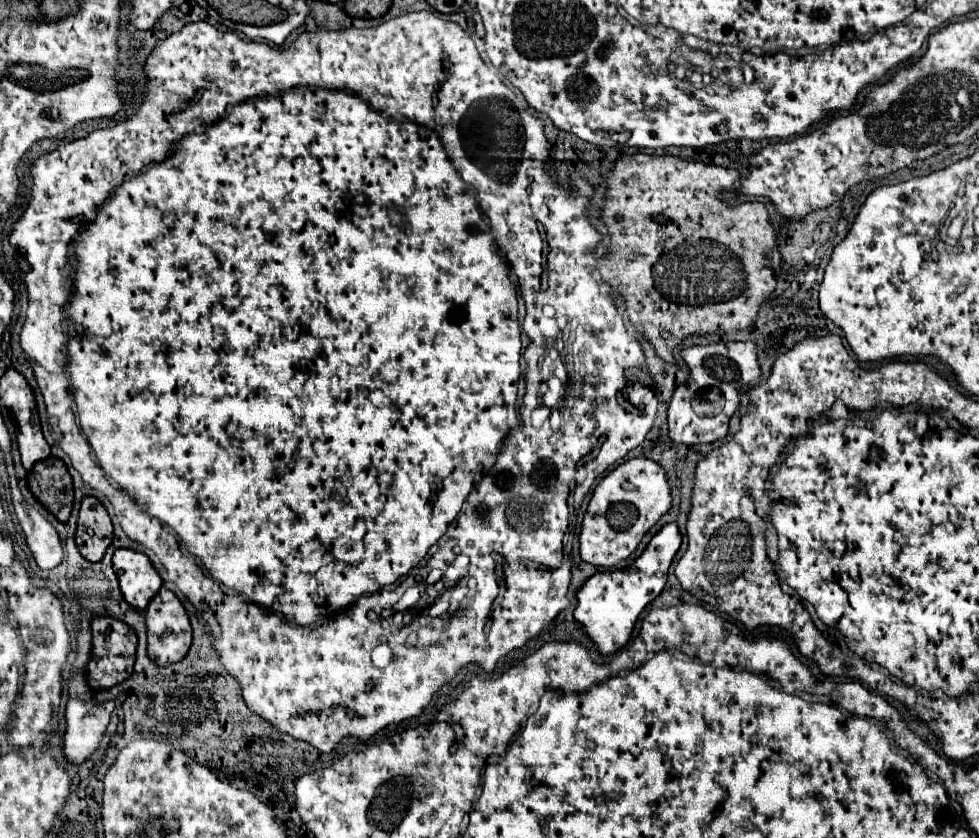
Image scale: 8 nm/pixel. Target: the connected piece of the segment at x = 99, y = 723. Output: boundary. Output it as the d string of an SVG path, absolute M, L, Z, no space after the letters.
M70 699L66 705L66 737L64 755L72 763L82 763L98 747L110 713L114 711L114 701L82 701Z

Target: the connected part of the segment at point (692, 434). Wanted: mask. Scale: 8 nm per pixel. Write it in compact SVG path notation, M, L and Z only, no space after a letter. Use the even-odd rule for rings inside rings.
M754 341L710 343L704 347L688 347L682 351L690 367L690 379L674 391L668 409L668 435L674 443L698 445L714 443L728 435L728 421L740 407L740 389L756 383L762 375L758 363L758 347Z

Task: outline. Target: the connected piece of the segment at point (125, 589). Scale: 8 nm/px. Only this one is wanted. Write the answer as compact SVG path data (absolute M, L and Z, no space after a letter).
M116 549L114 551L114 571L118 571L120 589L124 599L144 611L150 599L160 591L162 579L156 573L148 555L132 549Z

